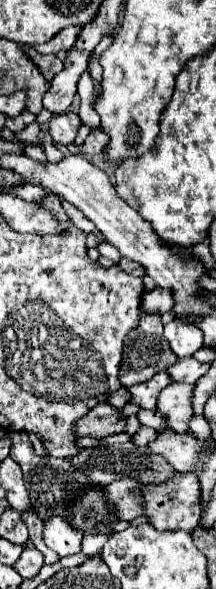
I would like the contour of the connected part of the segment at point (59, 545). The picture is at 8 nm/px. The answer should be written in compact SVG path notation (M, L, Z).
M50 517L50 519L44 521L42 539L44 539L44 543L52 551L56 551L62 557L80 553L82 533L76 531L76 529L72 529L70 525L66 525L66 521L62 517Z

